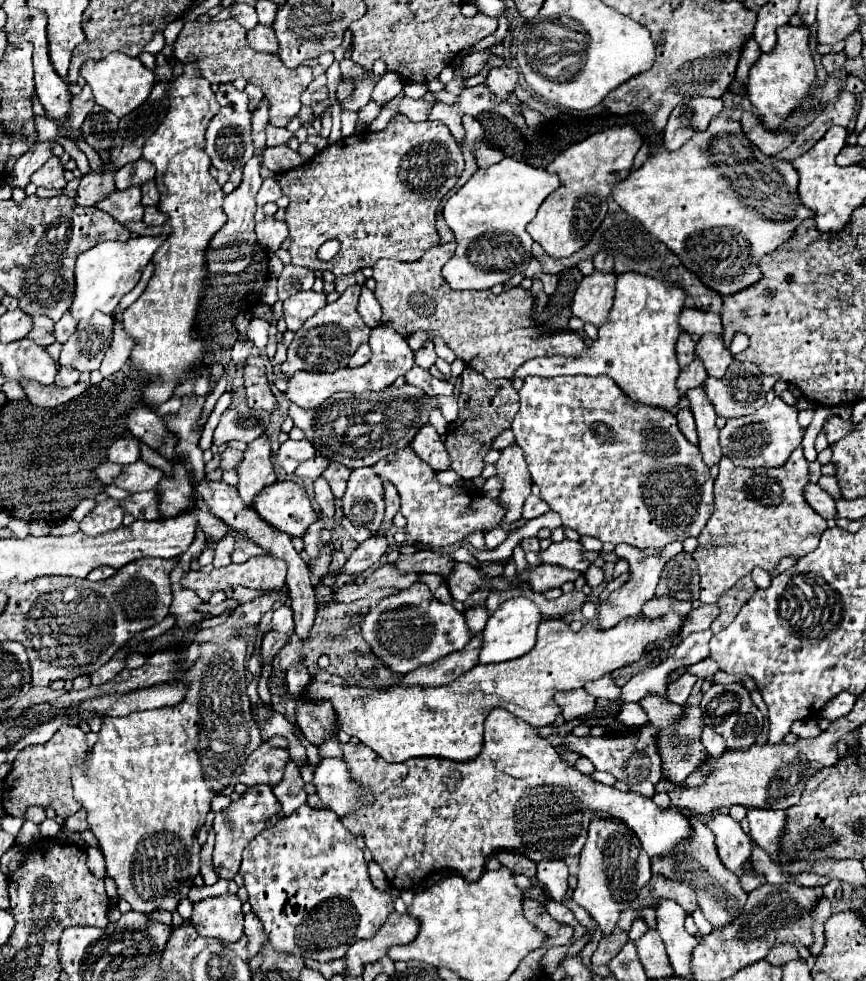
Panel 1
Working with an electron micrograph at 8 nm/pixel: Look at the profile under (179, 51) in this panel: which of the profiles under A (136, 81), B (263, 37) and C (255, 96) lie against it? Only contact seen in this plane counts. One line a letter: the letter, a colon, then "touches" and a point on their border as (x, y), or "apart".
A: apart
B: touches (256, 50)
C: touches (258, 87)

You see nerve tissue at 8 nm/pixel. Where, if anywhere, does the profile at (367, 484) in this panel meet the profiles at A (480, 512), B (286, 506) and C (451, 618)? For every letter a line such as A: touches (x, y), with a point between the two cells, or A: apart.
A: touches (377, 474)
B: apart
C: apart

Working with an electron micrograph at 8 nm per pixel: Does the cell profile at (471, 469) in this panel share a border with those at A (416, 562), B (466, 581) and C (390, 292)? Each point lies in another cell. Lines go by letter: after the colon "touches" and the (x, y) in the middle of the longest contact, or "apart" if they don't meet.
A: apart
B: apart
C: touches (484, 375)

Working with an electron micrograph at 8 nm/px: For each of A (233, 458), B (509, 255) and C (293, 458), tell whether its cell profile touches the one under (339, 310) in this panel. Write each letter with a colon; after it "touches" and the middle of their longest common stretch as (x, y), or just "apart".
A: apart
B: apart
C: apart

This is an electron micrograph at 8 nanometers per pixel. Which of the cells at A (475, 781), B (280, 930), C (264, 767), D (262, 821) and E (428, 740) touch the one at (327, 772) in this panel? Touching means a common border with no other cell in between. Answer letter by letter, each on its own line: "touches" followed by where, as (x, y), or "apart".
A: touches (359, 786)
B: touches (334, 813)
C: apart
D: apart
E: apart

